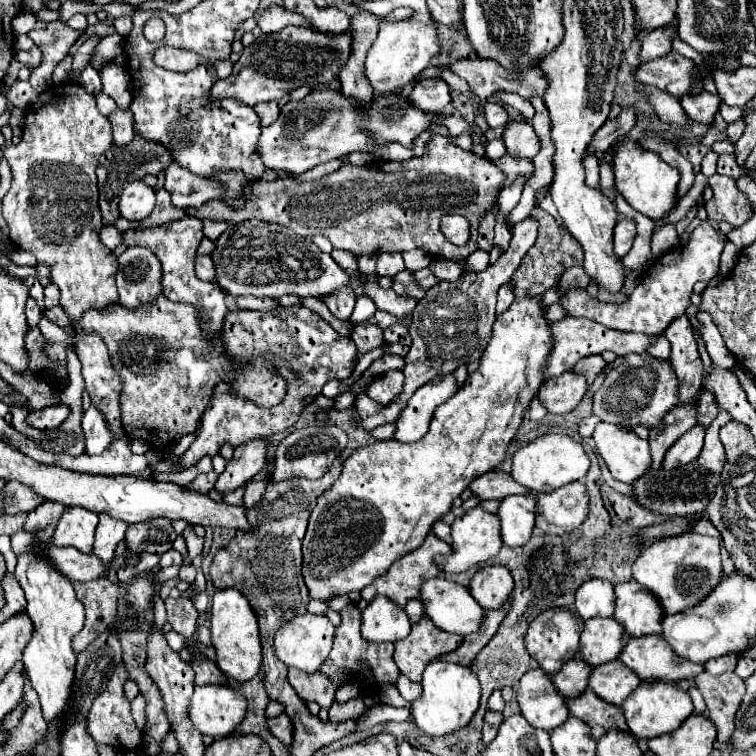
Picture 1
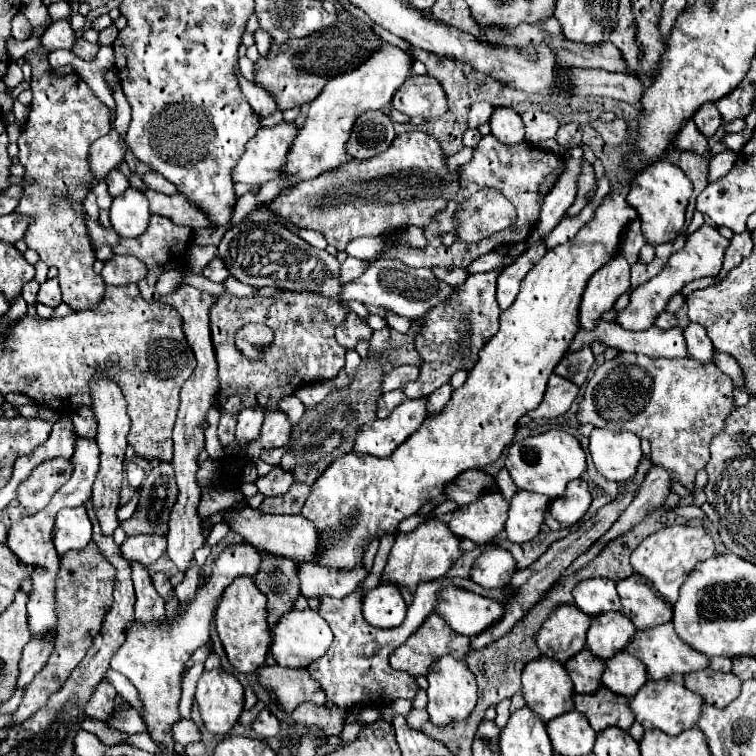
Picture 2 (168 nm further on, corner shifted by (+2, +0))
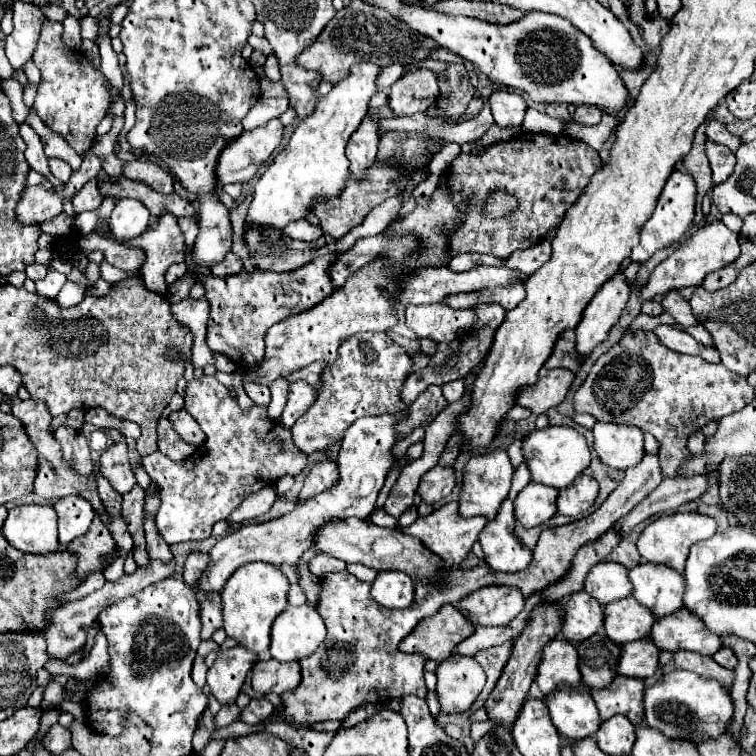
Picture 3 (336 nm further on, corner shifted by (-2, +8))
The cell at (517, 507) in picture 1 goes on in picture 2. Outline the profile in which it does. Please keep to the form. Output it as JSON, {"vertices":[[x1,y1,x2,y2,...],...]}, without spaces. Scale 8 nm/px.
{"vertices":[[517,491,511,499,509,517,505,521,507,539,515,543,533,539,543,525,547,509,549,509,549,497,541,497,539,493,529,491]]}

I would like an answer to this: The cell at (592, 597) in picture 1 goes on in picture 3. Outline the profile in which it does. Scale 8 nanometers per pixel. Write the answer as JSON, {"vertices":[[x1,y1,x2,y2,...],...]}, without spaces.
{"vertices":[[611,561,597,563,585,577,585,591,601,605,627,597,631,589,633,585,627,577,625,567]]}

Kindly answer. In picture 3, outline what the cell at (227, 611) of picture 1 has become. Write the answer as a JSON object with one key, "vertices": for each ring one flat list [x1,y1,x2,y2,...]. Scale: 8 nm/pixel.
{"vertices":[[247,563,239,567,221,591,225,617,223,629,227,635,255,655,265,653,271,645,273,621,287,607,287,589,289,581,279,571,279,567,273,567,269,563]]}

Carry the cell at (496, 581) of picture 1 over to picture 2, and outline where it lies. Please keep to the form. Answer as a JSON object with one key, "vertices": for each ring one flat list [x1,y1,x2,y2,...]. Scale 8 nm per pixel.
{"vertices":[[497,543,485,545,485,551,477,557,471,569,471,579,481,587,493,589,509,583,509,577,517,571,513,555]]}

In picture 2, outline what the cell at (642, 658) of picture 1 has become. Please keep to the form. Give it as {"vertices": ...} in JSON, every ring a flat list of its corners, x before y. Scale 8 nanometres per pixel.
{"vertices":[[665,623,661,627,653,627,653,629,645,629,645,631,637,631,637,635,633,637,633,641,625,647,627,653,633,653,637,659,641,659,647,665,647,673,651,679,665,679,671,673,691,673,691,671,701,671,705,667,709,667,709,659,703,653,697,653,695,649,689,649,685,645,685,641,681,641,673,629,673,623]]}

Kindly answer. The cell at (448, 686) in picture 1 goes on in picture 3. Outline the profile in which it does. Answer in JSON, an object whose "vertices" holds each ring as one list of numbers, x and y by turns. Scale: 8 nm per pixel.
{"vertices":[[453,653,437,665,437,699,443,713,467,711,485,685,485,671,473,657]]}

